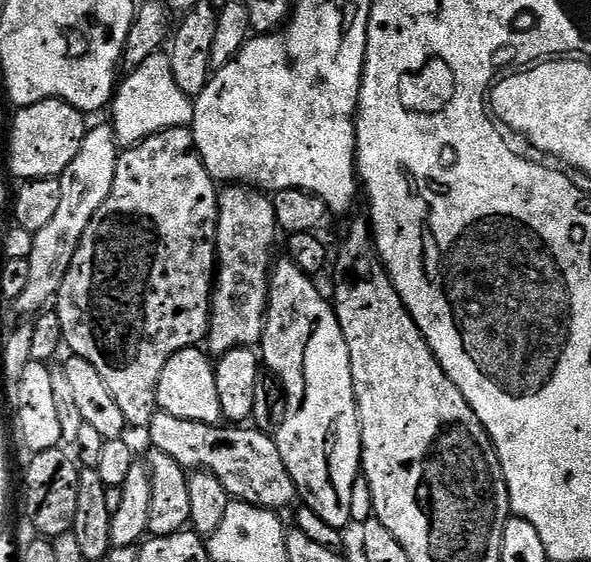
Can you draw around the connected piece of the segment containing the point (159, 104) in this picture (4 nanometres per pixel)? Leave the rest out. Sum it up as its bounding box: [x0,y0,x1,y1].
[113,52,194,148]

